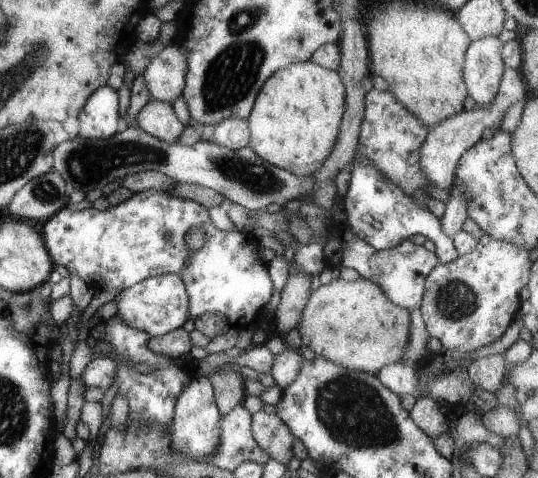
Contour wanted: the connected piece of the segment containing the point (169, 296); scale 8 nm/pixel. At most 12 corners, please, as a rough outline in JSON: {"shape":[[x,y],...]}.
{"shape":[[178,273],[147,278],[114,297],[115,316],[159,337],[189,319]]}

